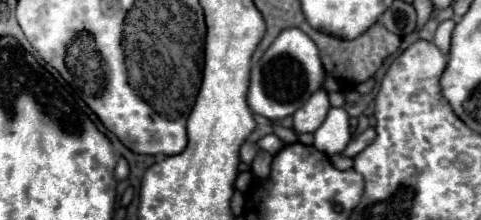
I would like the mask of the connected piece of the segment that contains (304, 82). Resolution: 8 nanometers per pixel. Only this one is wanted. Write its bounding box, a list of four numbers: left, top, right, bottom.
[247,28,325,120]

